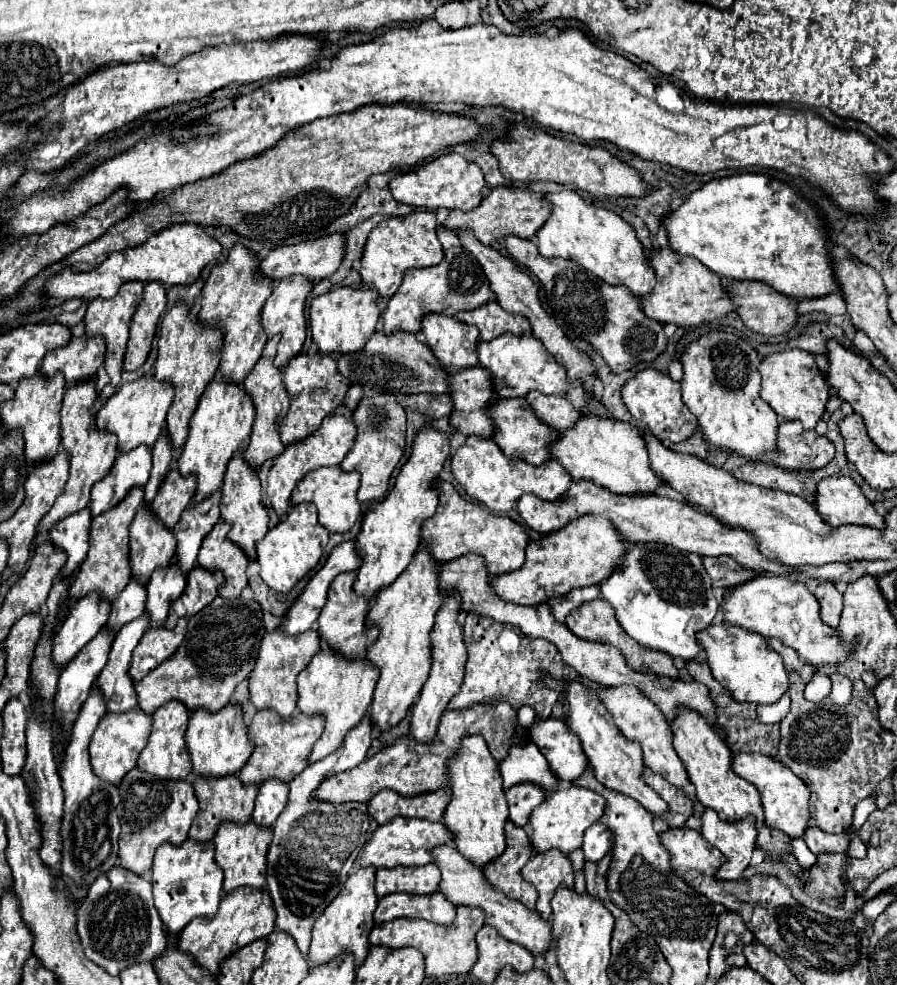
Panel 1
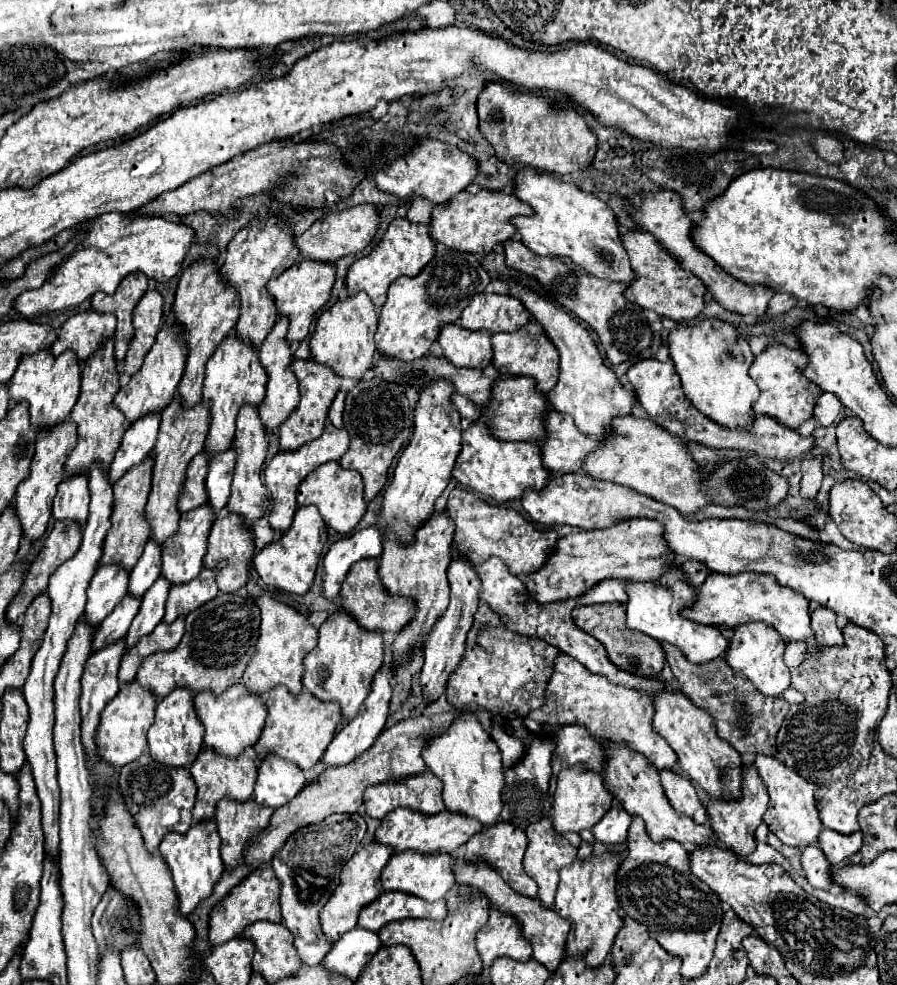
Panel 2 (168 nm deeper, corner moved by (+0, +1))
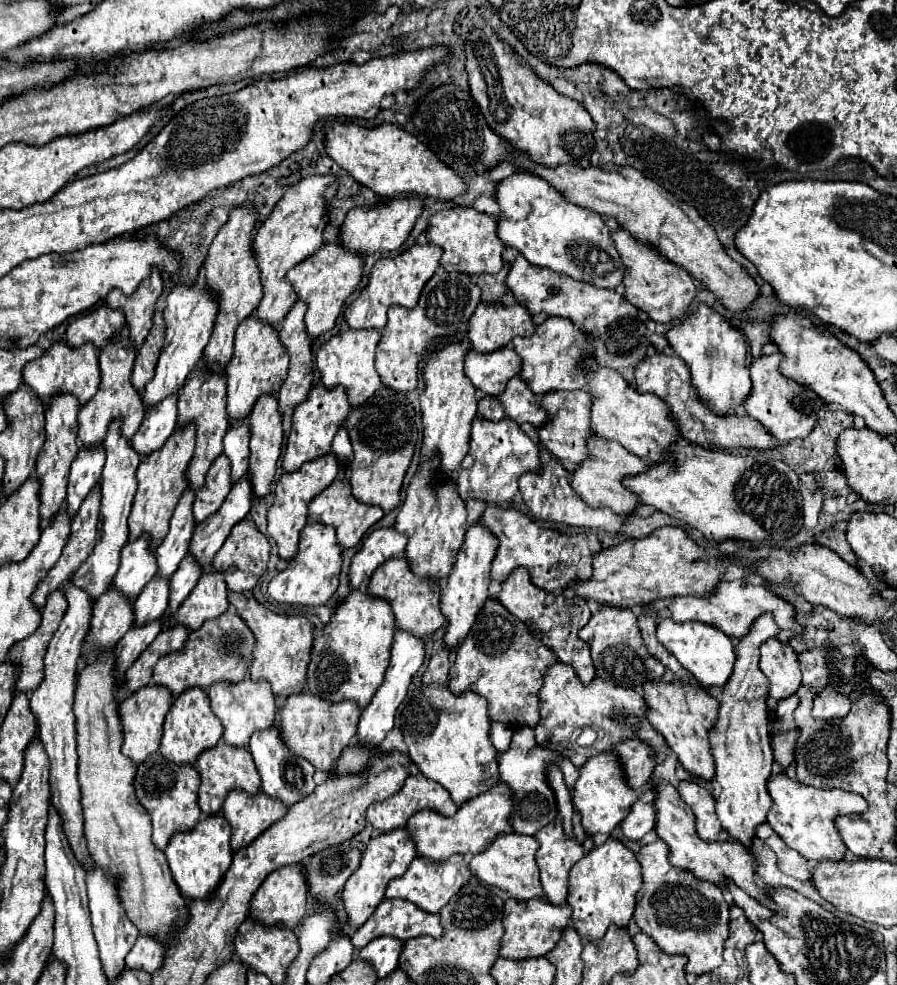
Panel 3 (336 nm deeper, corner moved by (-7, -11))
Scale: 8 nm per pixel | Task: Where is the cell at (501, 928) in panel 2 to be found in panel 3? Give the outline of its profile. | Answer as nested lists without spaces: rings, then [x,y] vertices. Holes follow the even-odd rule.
[[[516,898],[506,900],[504,908],[504,938],[502,938],[502,948],[500,956],[502,958],[512,958],[512,960],[522,960],[522,958],[538,958],[548,954],[550,948],[556,946],[556,942],[562,936],[562,930],[570,922],[570,906],[554,906],[544,898],[532,898],[530,902],[522,902]]]

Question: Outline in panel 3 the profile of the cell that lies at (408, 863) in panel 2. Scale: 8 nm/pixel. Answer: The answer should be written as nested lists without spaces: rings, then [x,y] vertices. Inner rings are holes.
[[[418,856],[408,866],[404,876],[394,878],[388,884],[386,898],[402,898],[402,900],[414,902],[418,908],[426,910],[428,914],[438,914],[448,904],[448,900],[470,880],[470,876],[472,876],[470,866],[466,864],[466,860],[462,856],[452,856],[446,862],[434,862],[434,860]]]

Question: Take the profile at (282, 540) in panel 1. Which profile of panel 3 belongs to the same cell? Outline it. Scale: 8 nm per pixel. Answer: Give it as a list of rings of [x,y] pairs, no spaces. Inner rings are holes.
[[[306,524],[300,534],[300,550],[288,568],[274,576],[268,584],[268,594],[276,602],[302,604],[302,606],[322,606],[338,588],[338,576],[342,570],[342,548],[336,540],[336,532],[326,524]]]

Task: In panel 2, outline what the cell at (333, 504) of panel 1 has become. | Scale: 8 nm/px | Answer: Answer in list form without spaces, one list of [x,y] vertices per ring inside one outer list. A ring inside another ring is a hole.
[[[327,462],[313,470],[299,486],[297,490],[297,502],[299,504],[315,504],[319,508],[319,514],[323,516],[325,524],[339,534],[351,532],[359,520],[365,514],[365,500],[363,500],[363,480],[361,474],[355,470],[343,470],[337,462]]]

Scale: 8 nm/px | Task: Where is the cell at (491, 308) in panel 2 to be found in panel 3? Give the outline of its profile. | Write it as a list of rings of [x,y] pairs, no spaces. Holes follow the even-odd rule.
[[[480,302],[468,326],[472,348],[482,354],[504,348],[514,336],[530,336],[532,332],[534,322],[524,306],[504,306],[500,302]]]

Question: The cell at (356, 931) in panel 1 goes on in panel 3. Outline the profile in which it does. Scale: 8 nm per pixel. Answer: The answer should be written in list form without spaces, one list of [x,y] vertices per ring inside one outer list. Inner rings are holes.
[[[396,828],[392,832],[380,834],[378,838],[372,838],[368,842],[368,846],[360,858],[360,868],[346,880],[346,886],[342,890],[342,902],[346,908],[350,928],[360,928],[370,918],[370,914],[376,910],[376,906],[384,900],[384,890],[386,890],[388,882],[402,876],[416,856],[418,856],[418,852],[416,852],[414,840],[410,838],[406,828]]]

